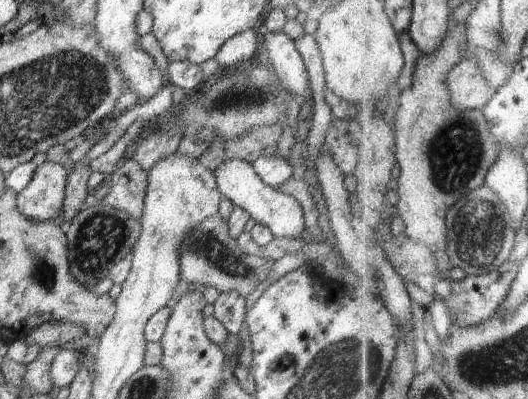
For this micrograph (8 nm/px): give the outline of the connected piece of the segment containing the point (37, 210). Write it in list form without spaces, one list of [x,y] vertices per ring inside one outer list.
[[[47,160],[37,167],[30,184],[16,195],[21,215],[34,221],[58,222],[61,216],[68,164]]]

